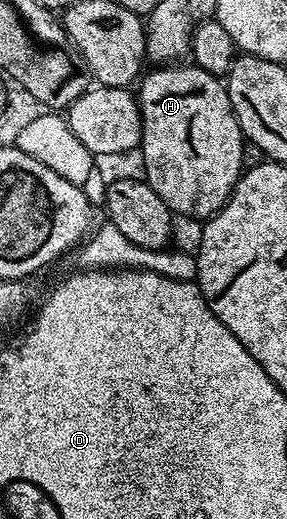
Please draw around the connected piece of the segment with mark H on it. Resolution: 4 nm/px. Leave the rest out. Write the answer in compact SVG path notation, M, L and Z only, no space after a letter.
M178 62L173 66L158 66L155 72L147 71L141 77L142 89L137 89L138 109L142 111L142 164L146 167L146 183L160 194L171 213L195 216L205 222L215 216L232 194L234 183L242 175L241 148L244 141L232 102L226 93L226 85L219 77L190 62Z

